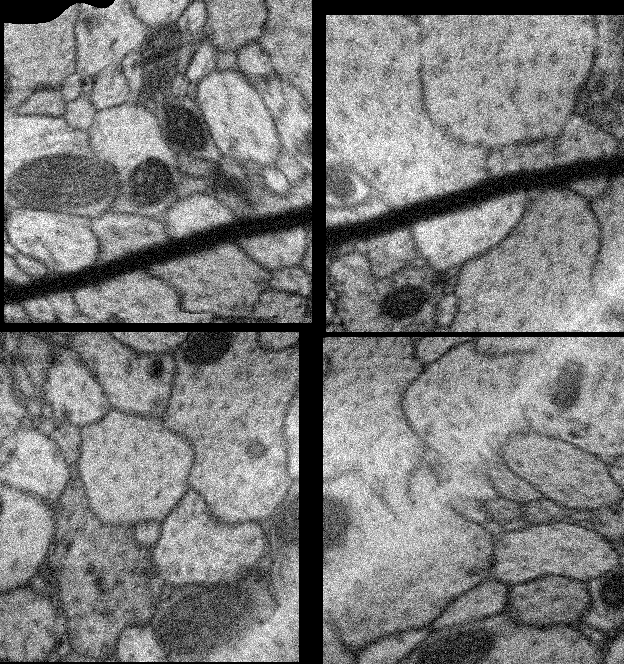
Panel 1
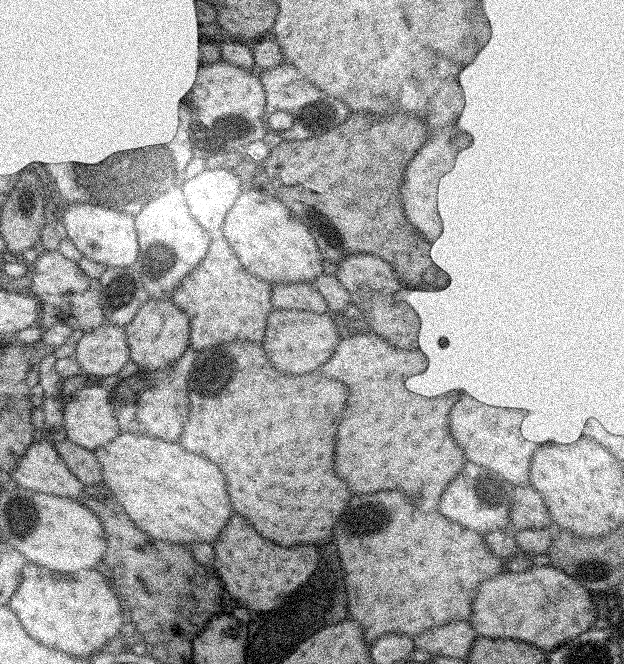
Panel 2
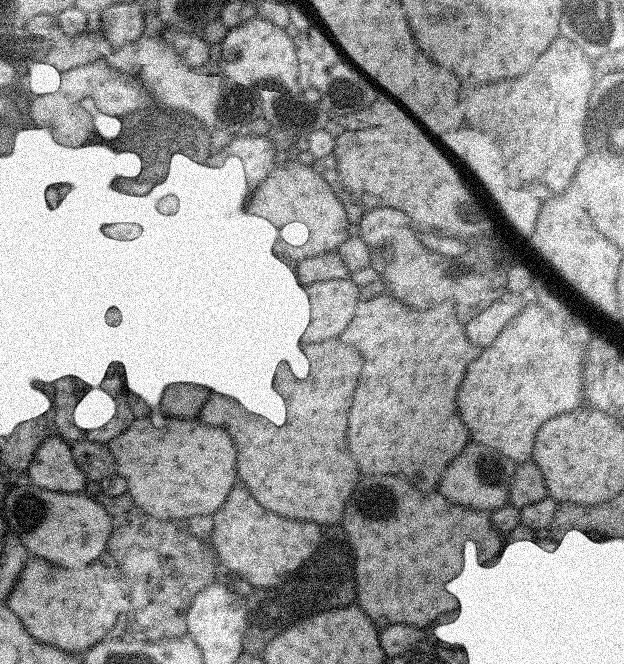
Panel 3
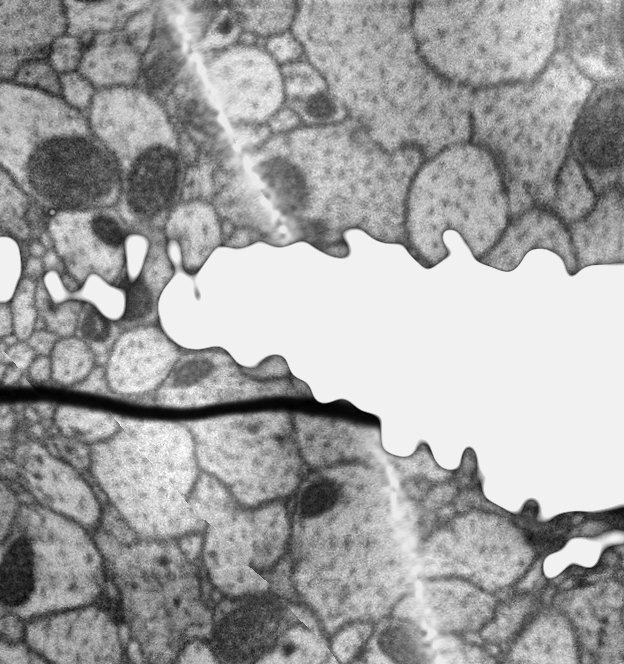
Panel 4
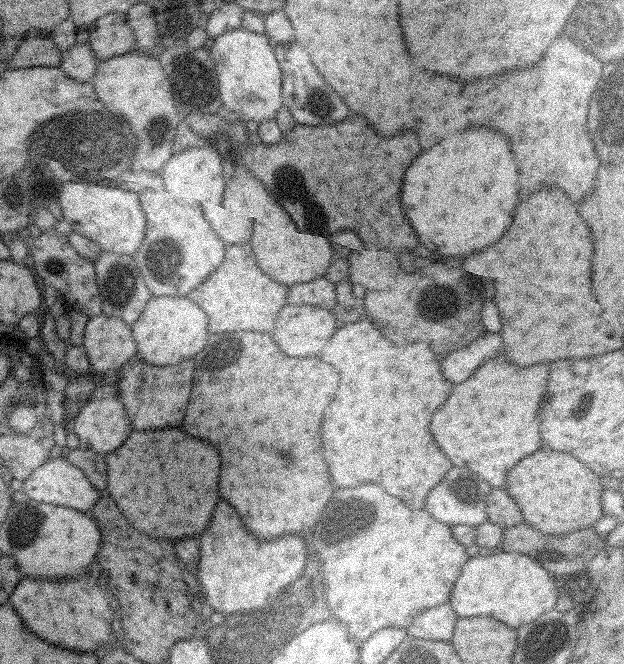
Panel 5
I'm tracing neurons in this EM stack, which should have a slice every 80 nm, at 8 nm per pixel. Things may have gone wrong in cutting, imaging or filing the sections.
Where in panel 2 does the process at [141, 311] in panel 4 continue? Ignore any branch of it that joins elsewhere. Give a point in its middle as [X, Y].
[170, 246]

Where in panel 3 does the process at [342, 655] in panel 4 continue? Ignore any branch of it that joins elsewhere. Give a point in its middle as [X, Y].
[397, 639]

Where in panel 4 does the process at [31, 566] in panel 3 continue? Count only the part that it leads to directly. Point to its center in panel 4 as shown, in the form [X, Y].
[88, 641]

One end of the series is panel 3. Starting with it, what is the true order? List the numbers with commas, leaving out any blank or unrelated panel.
3, 2, 5, 1, 4

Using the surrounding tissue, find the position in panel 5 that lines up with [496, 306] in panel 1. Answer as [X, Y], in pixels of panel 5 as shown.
[535, 318]

